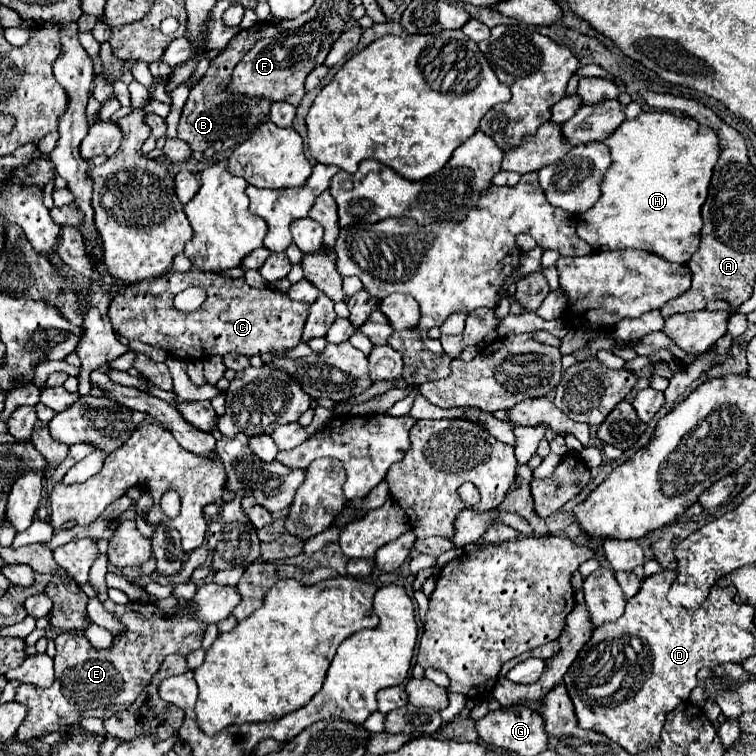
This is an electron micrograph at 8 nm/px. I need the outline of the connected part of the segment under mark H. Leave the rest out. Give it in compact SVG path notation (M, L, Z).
M650 111L640 113L632 121L624 121L604 143L610 149L612 163L600 183L600 199L594 203L592 209L578 217L578 235L588 241L594 251L632 247L656 253L662 259L674 263L686 263L700 247L700 207L706 201L712 169L716 165L716 159L720 157L716 133L686 115Z

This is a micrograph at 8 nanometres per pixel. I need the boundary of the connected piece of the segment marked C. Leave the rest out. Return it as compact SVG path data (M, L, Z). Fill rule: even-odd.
M206 271L164 273L154 279L126 285L110 303L110 321L118 335L138 339L146 345L166 349L178 359L200 359L204 355L262 355L270 349L286 351L300 343L300 335L308 317L308 305L292 301L286 293L264 287L254 289L244 279L224 279ZM186 287L202 287L206 301L192 313L178 311L172 301L176 291Z

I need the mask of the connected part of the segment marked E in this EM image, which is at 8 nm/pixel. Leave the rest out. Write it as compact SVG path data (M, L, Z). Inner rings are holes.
M102 553L96 557L96 563L90 569L90 585L98 591L98 597L104 603L104 607L112 611L128 627L128 631L120 637L114 637L114 645L108 651L96 651L82 633L60 633L54 639L58 649L54 657L56 669L54 685L48 689L40 689L22 683L16 691L16 701L28 709L26 719L22 721L16 733L18 741L32 741L40 735L62 731L66 727L80 723L84 717L106 719L108 715L124 711L152 681L152 677L164 663L166 655L170 653L188 655L190 651L196 651L202 645L206 623L192 619L192 611L196 611L196 607L192 607L192 601L188 601L182 611L174 607L172 617L168 617L160 607L150 603L134 601L126 605L116 605L108 599L106 593L108 589L104 583L106 571L108 557Z

